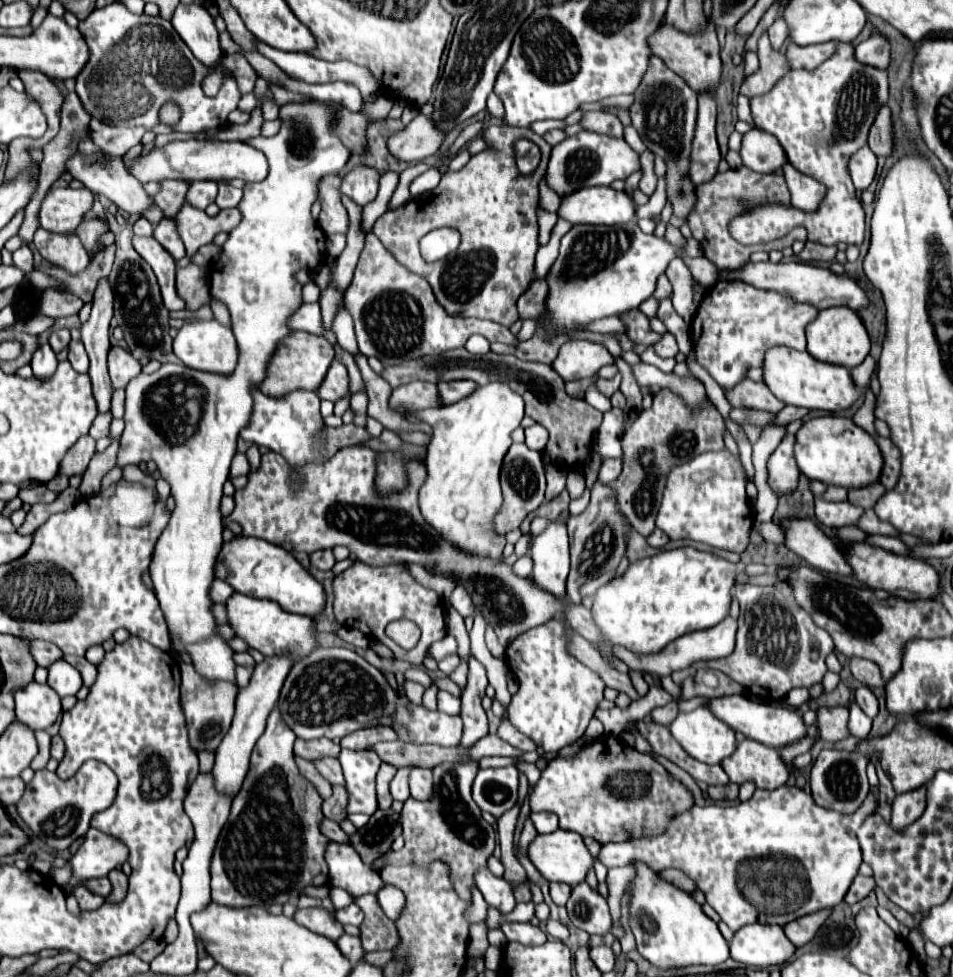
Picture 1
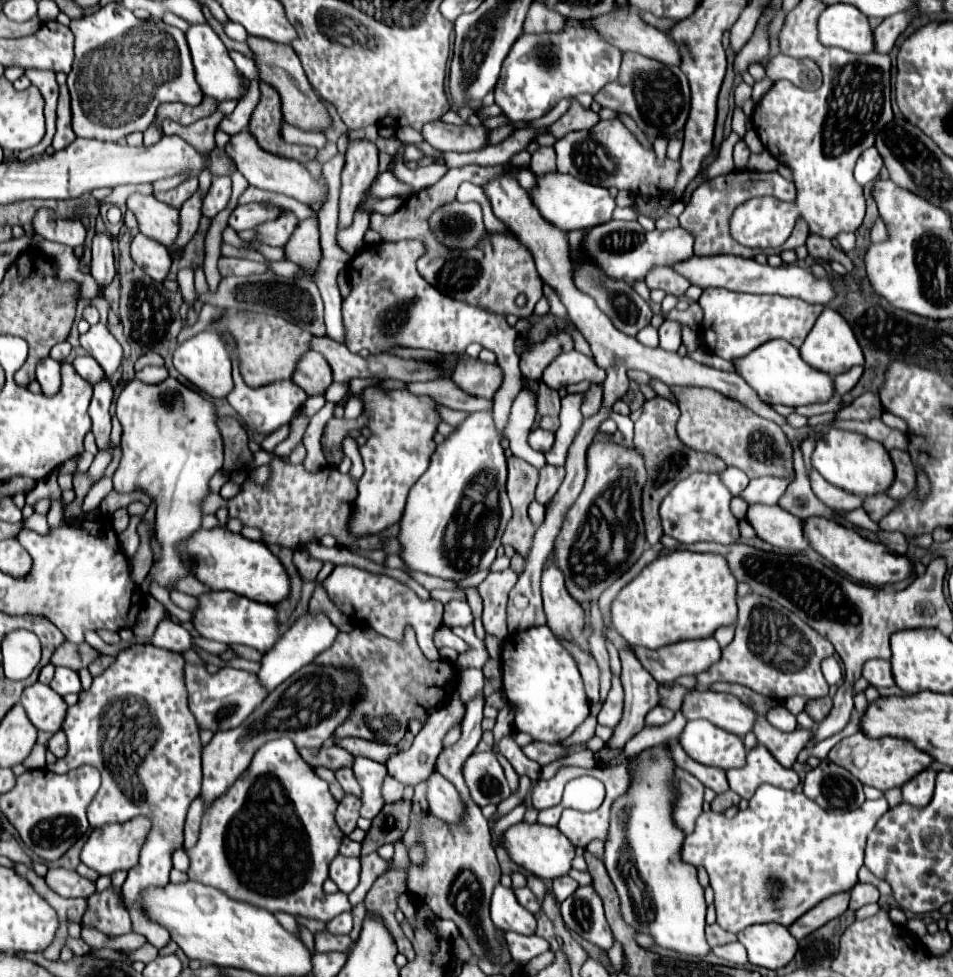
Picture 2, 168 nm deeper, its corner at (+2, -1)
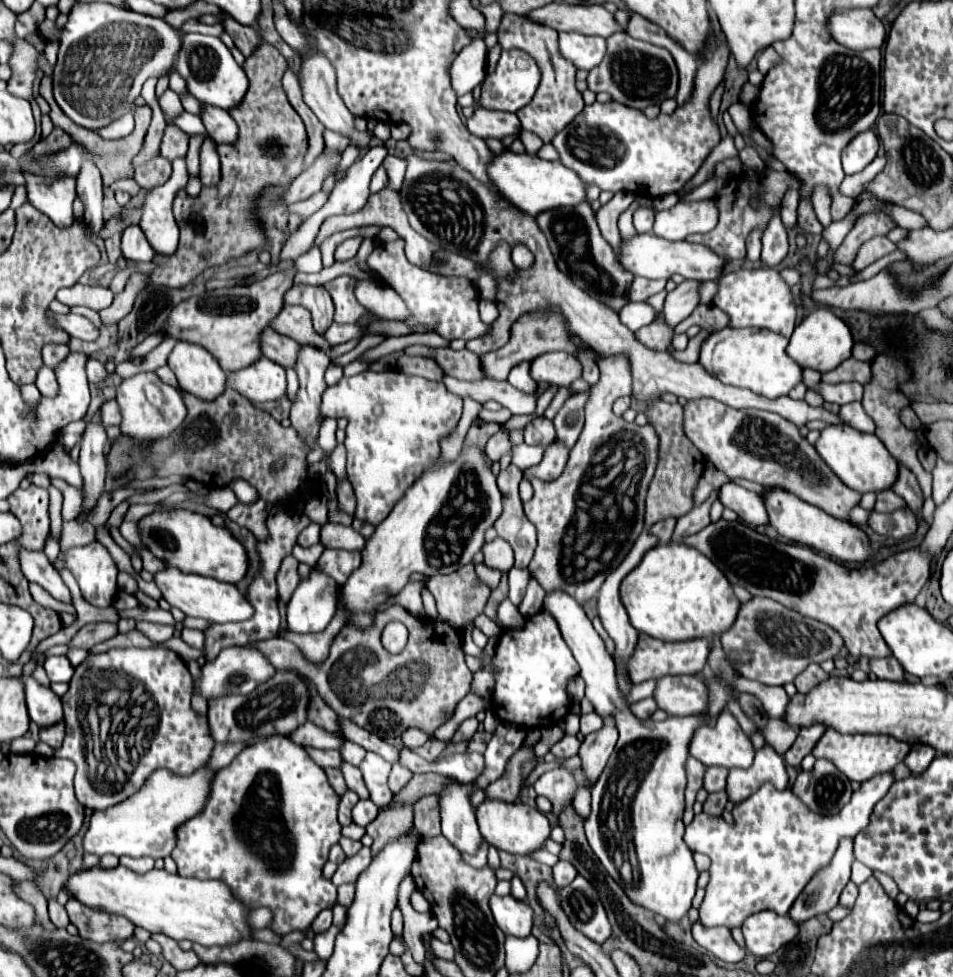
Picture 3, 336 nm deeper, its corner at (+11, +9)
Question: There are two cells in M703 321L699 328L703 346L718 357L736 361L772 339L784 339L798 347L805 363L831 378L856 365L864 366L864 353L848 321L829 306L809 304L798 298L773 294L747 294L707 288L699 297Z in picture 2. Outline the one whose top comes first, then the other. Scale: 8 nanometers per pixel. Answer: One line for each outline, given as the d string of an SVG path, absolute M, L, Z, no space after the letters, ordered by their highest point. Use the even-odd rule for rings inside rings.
M722 288L704 289L698 304L703 310L703 321L699 328L703 346L718 357L732 362L772 339L784 339L800 348L824 308L824 305L809 304L798 298L739 293Z
M824 306L821 315L799 348L799 352L801 352L805 363L819 369L819 371L828 373L831 378L847 372L848 369L856 365L864 366L864 353L856 341L852 327L848 325L848 321L844 320L842 315L830 309L829 306Z

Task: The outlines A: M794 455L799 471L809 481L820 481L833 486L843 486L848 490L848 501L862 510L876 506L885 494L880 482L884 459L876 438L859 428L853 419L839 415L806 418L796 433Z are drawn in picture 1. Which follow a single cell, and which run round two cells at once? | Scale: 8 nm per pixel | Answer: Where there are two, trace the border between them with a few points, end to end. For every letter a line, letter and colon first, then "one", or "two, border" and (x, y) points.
A: two, border (879, 481), (876, 480), (873, 483), (849, 489)

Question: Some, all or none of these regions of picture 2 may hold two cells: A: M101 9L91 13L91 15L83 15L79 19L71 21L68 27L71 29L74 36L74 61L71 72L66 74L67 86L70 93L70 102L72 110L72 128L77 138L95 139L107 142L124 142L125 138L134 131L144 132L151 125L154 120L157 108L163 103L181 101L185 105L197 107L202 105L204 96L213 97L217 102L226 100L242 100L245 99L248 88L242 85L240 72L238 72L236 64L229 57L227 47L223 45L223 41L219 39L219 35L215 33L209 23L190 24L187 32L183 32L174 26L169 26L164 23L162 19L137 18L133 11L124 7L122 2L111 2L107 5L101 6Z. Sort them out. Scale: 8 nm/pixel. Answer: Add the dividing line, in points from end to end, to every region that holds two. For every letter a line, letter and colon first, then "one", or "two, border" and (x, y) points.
A: two, border (184, 32), (195, 80), (204, 95)

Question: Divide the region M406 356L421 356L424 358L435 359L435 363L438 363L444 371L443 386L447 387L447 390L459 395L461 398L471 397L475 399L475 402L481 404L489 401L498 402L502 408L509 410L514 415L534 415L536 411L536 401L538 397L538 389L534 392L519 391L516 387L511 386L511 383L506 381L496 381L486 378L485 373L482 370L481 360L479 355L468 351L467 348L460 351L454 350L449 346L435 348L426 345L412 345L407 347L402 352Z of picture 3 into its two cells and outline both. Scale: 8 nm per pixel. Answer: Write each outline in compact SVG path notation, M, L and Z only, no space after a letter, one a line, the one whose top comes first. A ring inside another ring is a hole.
M412 345L402 352L406 356L421 356L435 359L445 376L455 377L461 381L478 381L485 378L479 355L468 351L467 348L460 351L449 346L435 348L426 345Z
M444 376L443 386L461 398L471 397L481 404L496 401L514 415L534 415L536 411L538 389L523 393L507 380L496 381L485 377L478 381L461 381Z

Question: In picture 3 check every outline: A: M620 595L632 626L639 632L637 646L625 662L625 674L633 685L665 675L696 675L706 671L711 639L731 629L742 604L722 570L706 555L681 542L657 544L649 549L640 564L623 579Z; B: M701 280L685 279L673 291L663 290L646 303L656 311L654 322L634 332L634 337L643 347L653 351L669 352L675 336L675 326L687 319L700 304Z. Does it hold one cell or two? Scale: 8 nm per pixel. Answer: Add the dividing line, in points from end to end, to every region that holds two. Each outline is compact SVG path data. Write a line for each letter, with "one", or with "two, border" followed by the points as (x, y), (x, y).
A: two, border (639, 632), (666, 641), (702, 637), (709, 642)
B: two, border (667, 292), (662, 304), (662, 319), (669, 326), (674, 327)

